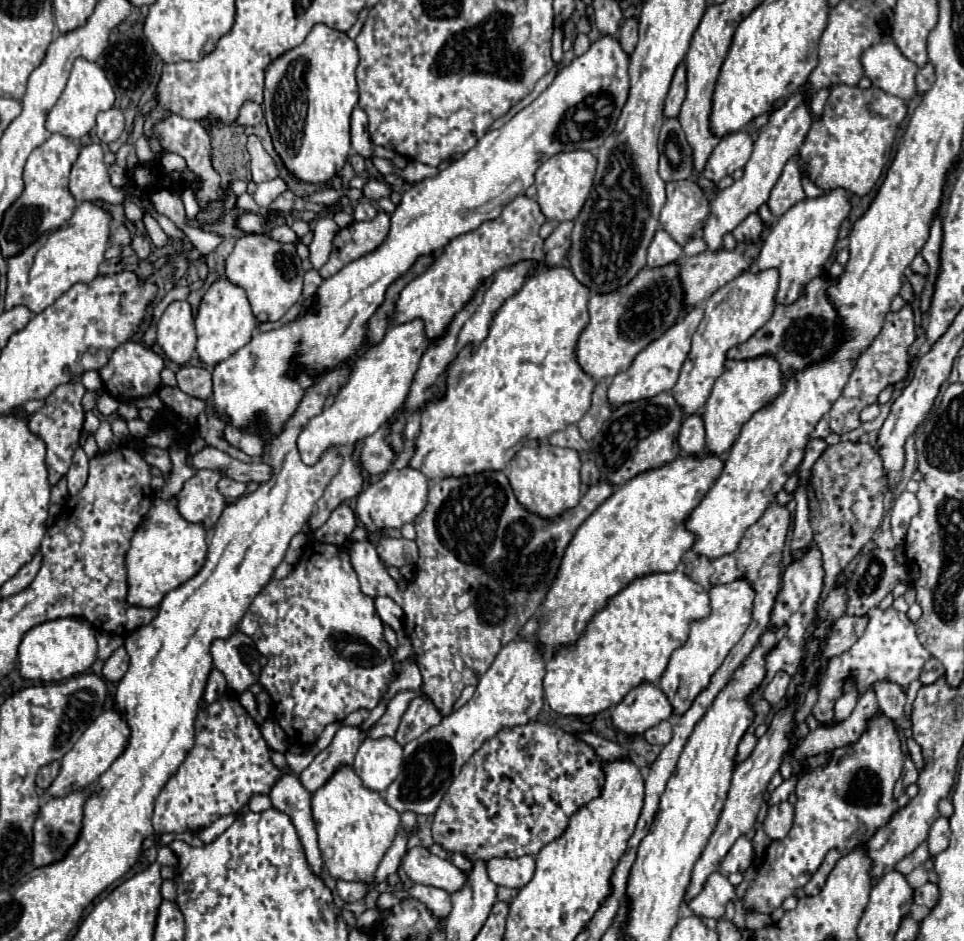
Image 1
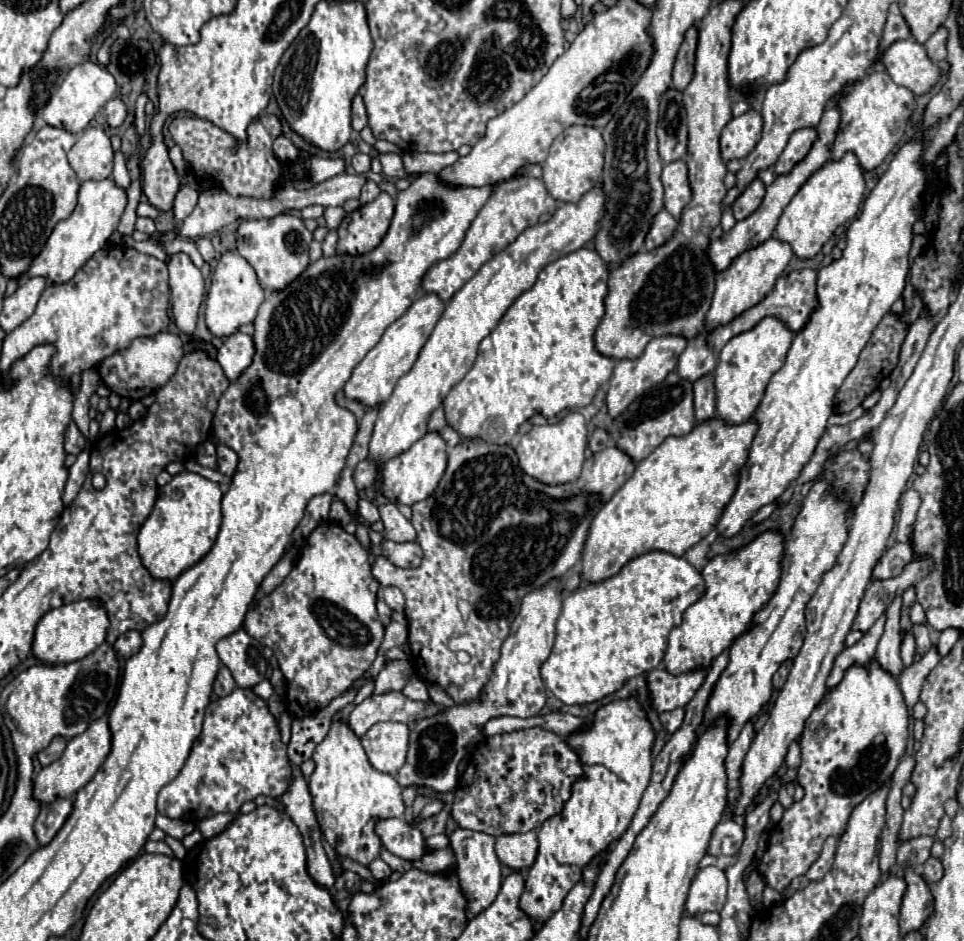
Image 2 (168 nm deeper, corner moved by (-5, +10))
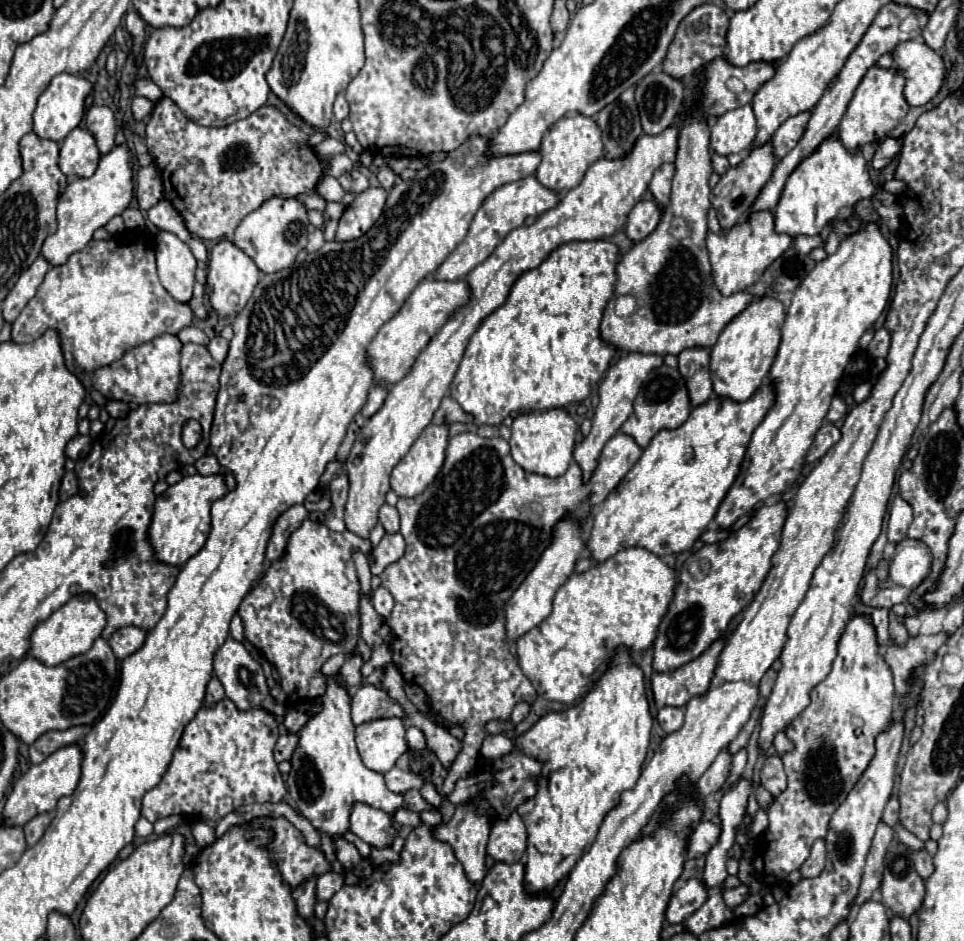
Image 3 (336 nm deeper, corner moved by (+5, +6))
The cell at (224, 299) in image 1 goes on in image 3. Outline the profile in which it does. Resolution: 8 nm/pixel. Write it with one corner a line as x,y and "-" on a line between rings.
220,241
218,245
214,245
210,253
210,261
208,261
206,299
218,317
238,315
248,303
248,299
252,297
252,291
258,285
258,281
260,281
260,271
256,269
256,263
246,253
240,253
240,249
236,249
230,241

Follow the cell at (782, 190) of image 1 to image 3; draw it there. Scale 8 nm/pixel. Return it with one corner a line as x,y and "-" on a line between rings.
800,113
780,125
780,129
772,137
772,151
778,159
782,159
788,151
792,151
796,147
796,143
804,135
808,119
810,119
810,113

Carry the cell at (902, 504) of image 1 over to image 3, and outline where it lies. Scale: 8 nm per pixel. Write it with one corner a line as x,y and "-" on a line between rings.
896,495
890,507
890,519
888,519
888,541
890,543
900,543
902,539
906,539
906,531
912,523
912,507
900,497

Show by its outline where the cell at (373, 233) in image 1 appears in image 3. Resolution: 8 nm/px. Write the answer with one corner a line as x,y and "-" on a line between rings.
368,187
364,193
360,193
340,217
336,241
352,241
362,237
382,215
384,203
386,191
382,187

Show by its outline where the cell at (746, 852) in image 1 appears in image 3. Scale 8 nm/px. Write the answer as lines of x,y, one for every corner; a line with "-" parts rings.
700,821
698,825
694,825
692,835
688,839
688,859
696,859
706,855
720,839
720,825
714,825
710,821

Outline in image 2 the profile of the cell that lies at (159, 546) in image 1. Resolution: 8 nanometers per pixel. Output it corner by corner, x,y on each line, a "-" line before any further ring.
184,471
158,491
154,511
138,533
138,553
144,567
158,579
176,579
182,571
196,565
214,545
220,531
222,489
198,473

